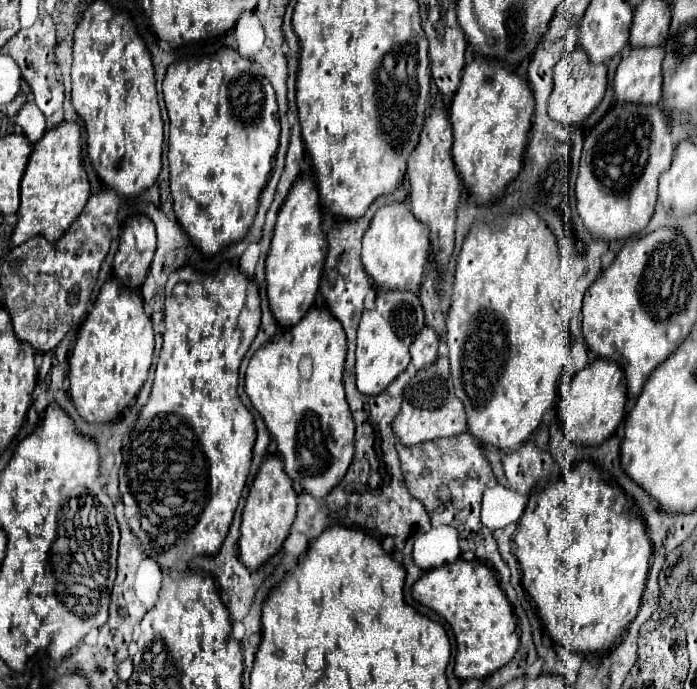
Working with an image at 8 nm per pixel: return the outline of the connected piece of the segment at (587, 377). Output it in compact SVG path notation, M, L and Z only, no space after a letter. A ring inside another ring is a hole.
M598 358L570 378L568 392L560 402L560 422L570 442L600 446L608 440L624 418L626 406L626 380L624 372L614 360Z

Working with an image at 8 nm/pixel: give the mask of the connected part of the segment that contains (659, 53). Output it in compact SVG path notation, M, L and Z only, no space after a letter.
M664 46L638 48L626 56L614 78L614 98L624 104L648 104L660 102L660 68L664 60Z

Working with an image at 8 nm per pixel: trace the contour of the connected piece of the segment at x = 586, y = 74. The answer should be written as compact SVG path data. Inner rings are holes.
M576 48L570 54L566 54L554 68L554 88L548 98L548 116L574 126L580 124L584 118L588 118L600 104L604 92L606 92L606 66L604 64L594 64L588 60L586 52Z

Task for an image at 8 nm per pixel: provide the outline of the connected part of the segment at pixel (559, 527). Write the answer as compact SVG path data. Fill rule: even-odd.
M587 461L579 462L564 470L561 479L548 482L544 490L530 496L526 512L522 514L520 524L518 524L518 534L514 538L514 544L516 544L514 554L516 554L520 570L522 570L522 586L528 594L530 602L534 604L536 614L542 620L542 625L553 643L572 652L600 658L620 642L622 634L628 630L630 622L636 618L636 614L640 610L640 600L642 600L642 594L644 594L644 588L646 588L646 576L648 576L648 570L650 570L648 560L650 560L650 554L652 554L652 540L646 532L646 524L638 516L636 504L620 488L616 488L616 486L608 484L606 480L602 480L596 468L590 467L594 466Z

